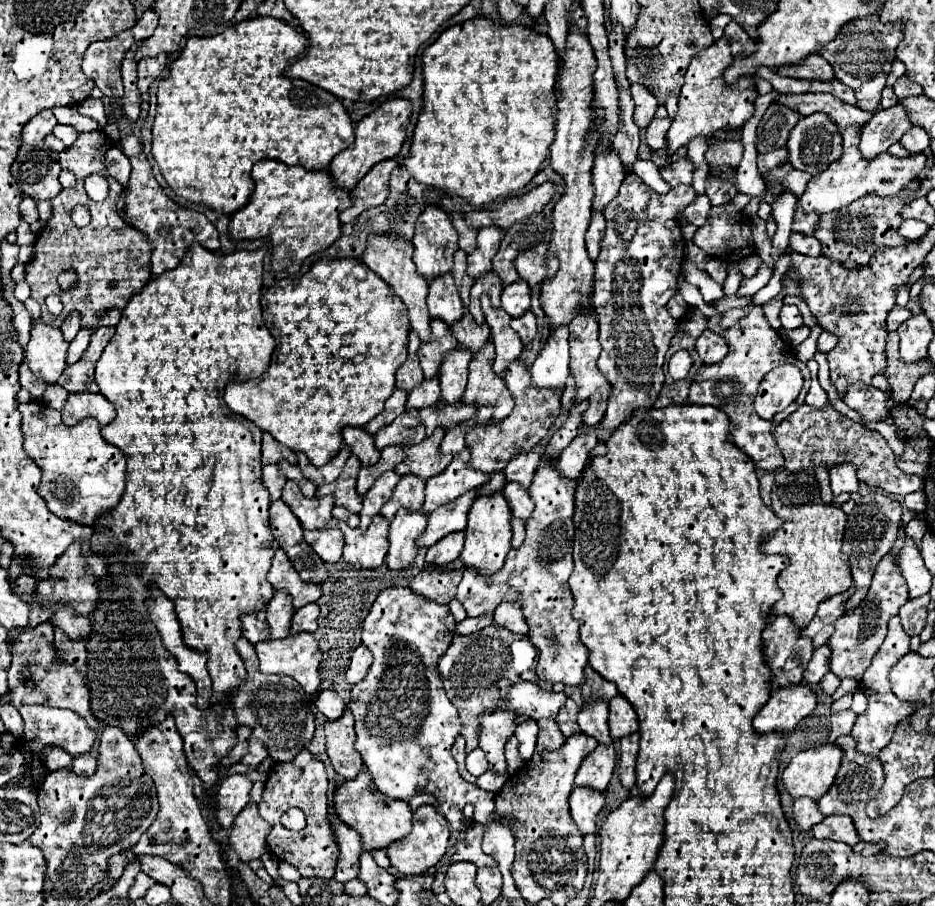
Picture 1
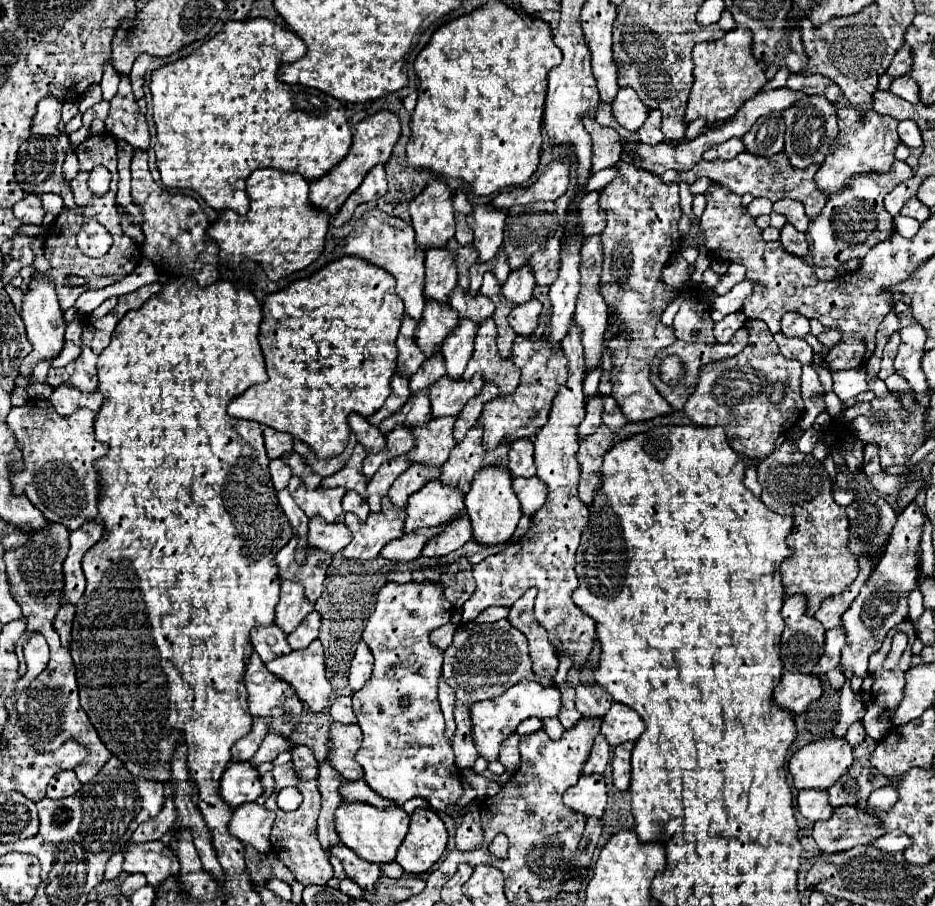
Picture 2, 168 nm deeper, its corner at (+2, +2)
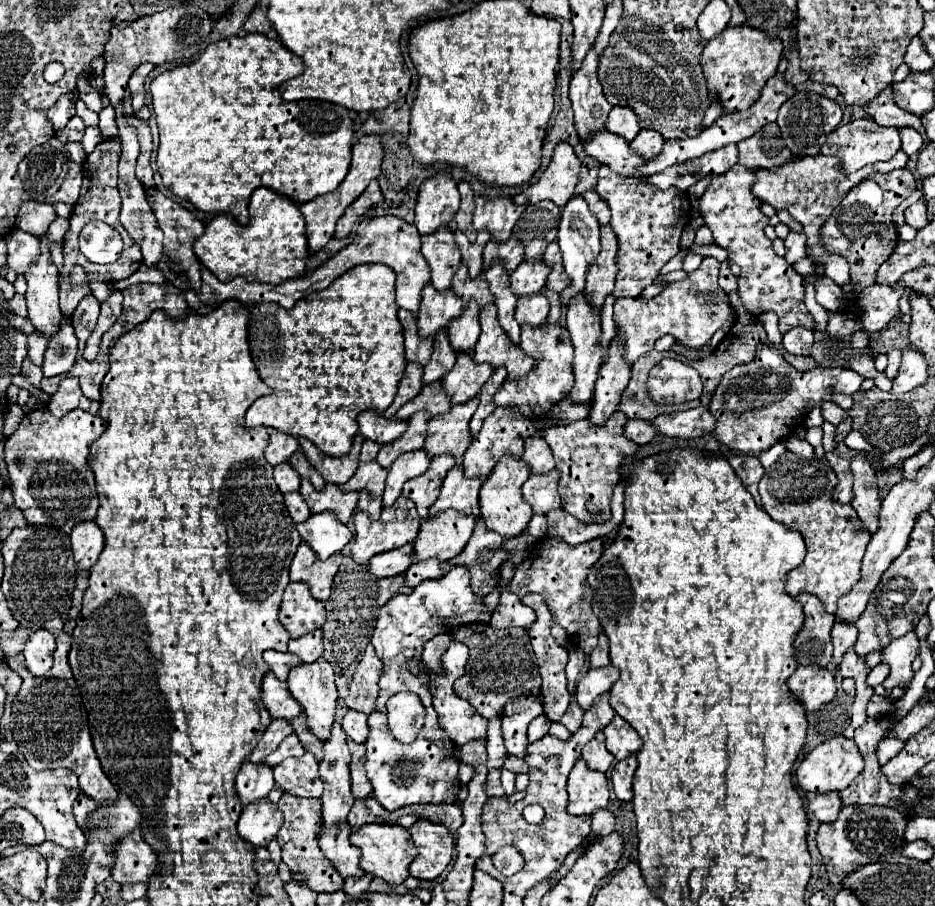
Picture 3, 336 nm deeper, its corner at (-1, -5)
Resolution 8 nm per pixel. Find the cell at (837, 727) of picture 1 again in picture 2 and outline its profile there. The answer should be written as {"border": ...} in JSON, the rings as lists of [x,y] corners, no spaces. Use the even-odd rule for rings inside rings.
{"border":[[[849,683],[843,685],[841,689],[841,701],[839,701],[839,709],[841,709],[841,717],[833,729],[833,737],[843,737],[847,733],[847,729],[855,723],[861,721],[865,715],[865,705],[861,699],[859,691],[853,691]]]}

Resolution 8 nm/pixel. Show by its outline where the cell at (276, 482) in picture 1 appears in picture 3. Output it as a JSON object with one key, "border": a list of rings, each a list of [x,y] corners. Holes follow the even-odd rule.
{"border":[[[288,462],[274,466],[274,480],[282,492],[292,492],[300,488],[300,476]]]}

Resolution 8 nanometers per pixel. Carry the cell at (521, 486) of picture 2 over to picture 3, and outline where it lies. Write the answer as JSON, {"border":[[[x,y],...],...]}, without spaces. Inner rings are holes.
{"border":[[[556,470],[540,476],[530,476],[522,486],[524,500],[532,506],[534,514],[548,514],[554,508],[560,508],[560,496],[556,492],[560,474]]]}

